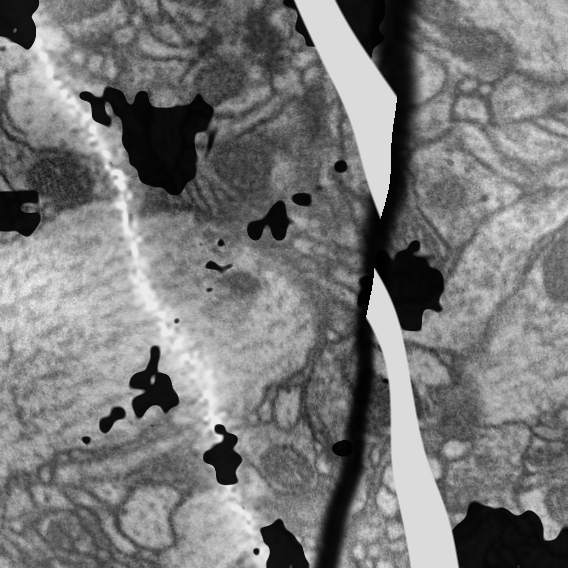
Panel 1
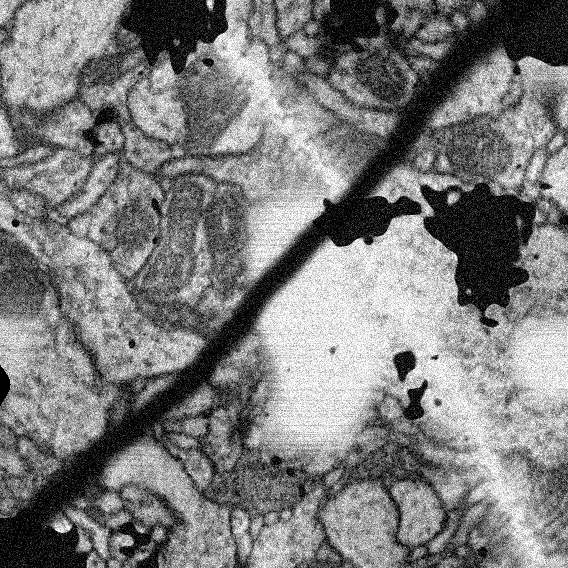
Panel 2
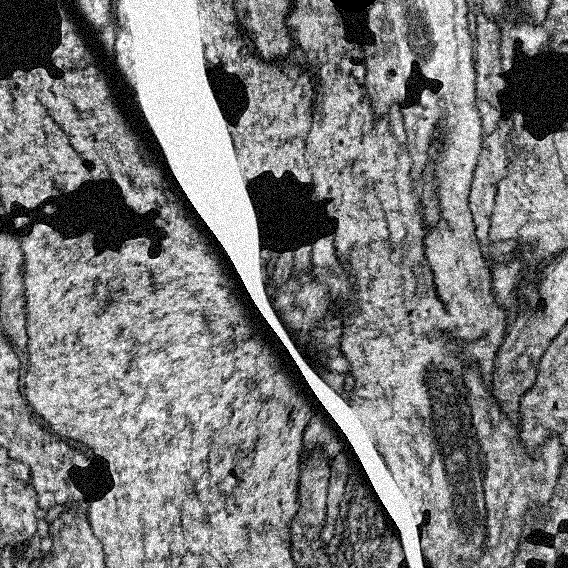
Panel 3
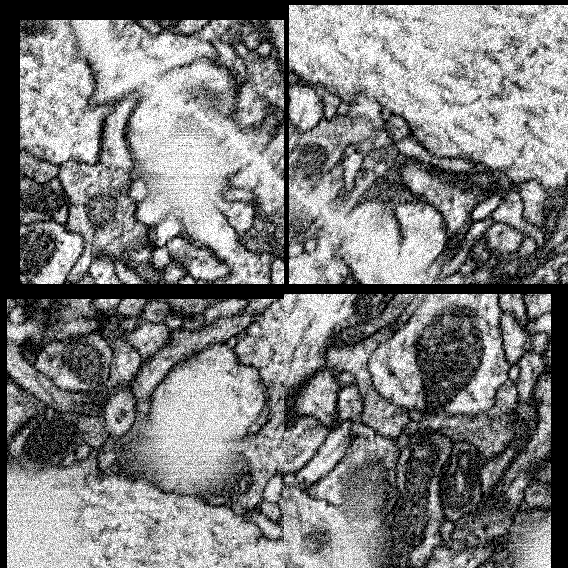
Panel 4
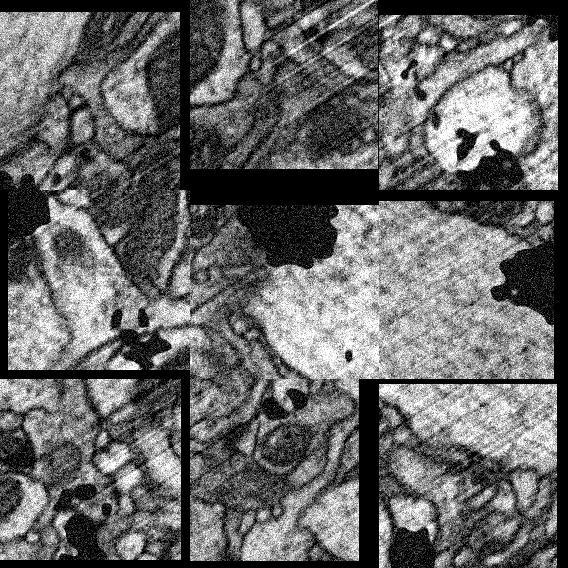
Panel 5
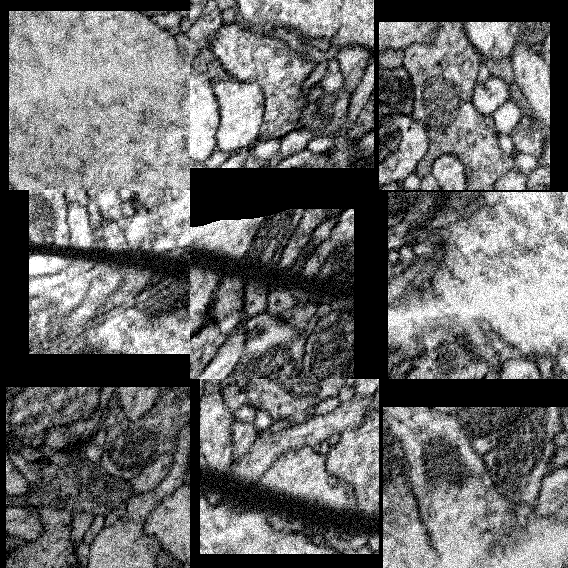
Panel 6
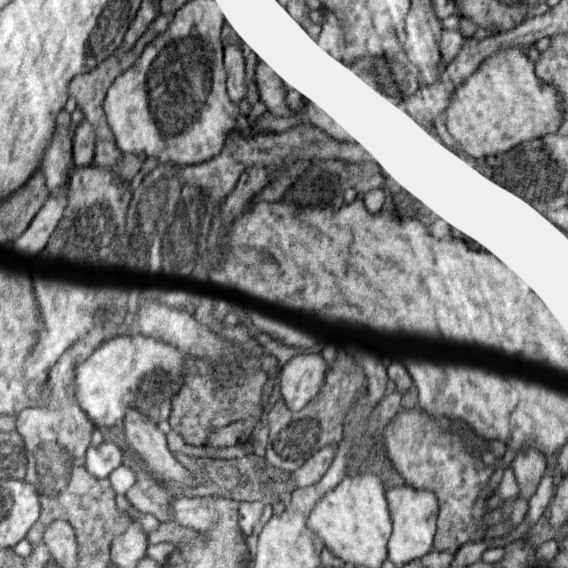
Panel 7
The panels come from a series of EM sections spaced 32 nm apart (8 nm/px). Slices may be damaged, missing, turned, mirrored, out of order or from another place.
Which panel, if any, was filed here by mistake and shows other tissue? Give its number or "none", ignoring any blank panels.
3

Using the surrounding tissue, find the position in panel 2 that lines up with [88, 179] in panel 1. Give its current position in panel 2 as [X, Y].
[450, 152]

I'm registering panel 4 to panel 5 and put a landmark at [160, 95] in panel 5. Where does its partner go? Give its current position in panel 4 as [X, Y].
[428, 370]

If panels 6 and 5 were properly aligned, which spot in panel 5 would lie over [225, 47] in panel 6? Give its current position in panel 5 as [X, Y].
[398, 464]

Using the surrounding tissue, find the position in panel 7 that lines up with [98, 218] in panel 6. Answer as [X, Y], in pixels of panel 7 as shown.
[254, 61]

